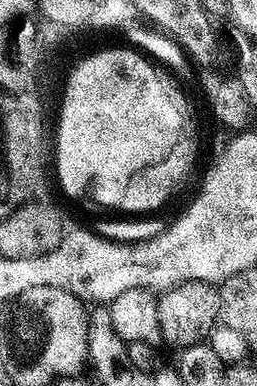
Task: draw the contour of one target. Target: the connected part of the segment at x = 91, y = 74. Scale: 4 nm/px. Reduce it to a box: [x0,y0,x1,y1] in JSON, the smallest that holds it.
[52,47,178,207]

